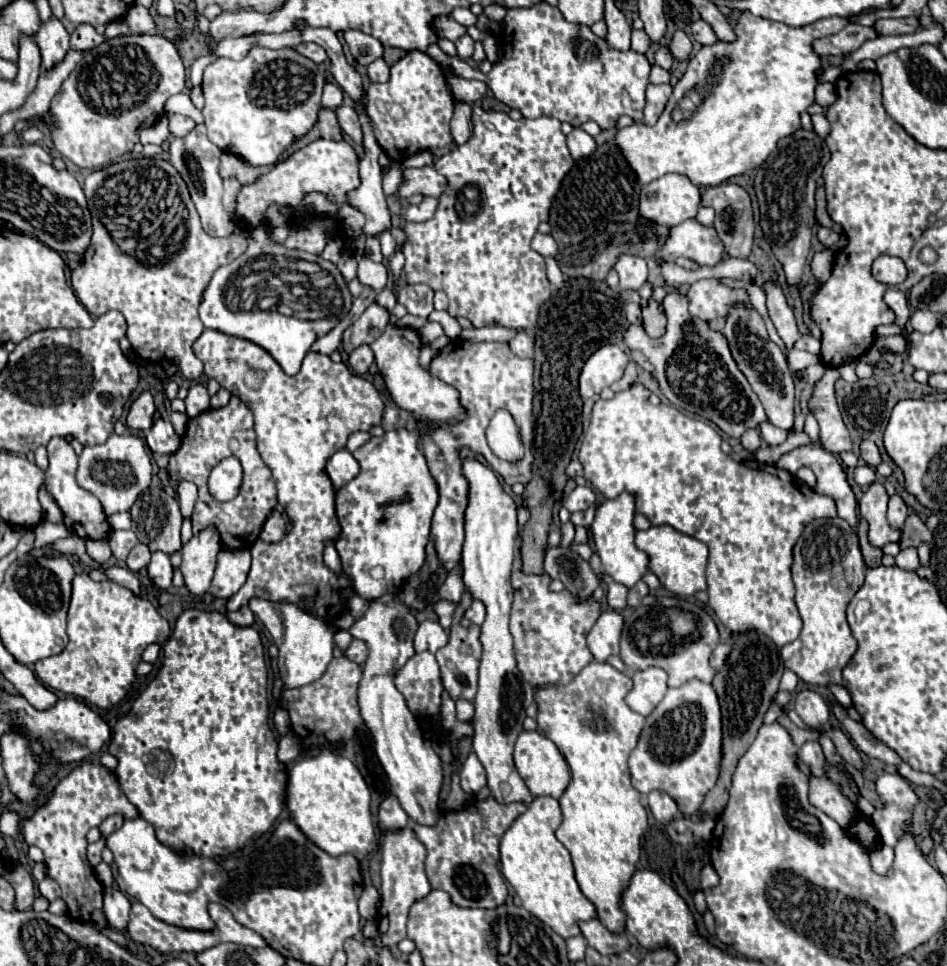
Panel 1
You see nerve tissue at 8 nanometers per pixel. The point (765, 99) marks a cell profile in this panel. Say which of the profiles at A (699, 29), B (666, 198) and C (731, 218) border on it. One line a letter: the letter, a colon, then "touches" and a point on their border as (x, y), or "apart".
A: touches (708, 44)
B: touches (676, 173)
C: touches (716, 185)

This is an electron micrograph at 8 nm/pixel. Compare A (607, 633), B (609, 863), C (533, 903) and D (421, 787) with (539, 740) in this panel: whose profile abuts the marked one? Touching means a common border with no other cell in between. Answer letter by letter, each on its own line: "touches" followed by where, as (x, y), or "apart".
A: apart
B: touches (561, 754)
C: touches (546, 795)
D: apart

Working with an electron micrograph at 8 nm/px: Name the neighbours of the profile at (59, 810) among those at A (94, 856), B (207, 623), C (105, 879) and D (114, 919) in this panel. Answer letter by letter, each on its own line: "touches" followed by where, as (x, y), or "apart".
A: touches (87, 857)
B: touches (125, 795)
C: touches (97, 878)
D: touches (102, 898)

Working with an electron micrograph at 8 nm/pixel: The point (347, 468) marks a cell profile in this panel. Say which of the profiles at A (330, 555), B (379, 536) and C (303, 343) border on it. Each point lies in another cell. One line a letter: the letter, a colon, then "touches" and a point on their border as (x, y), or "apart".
A: apart
B: touches (355, 475)
C: apart

